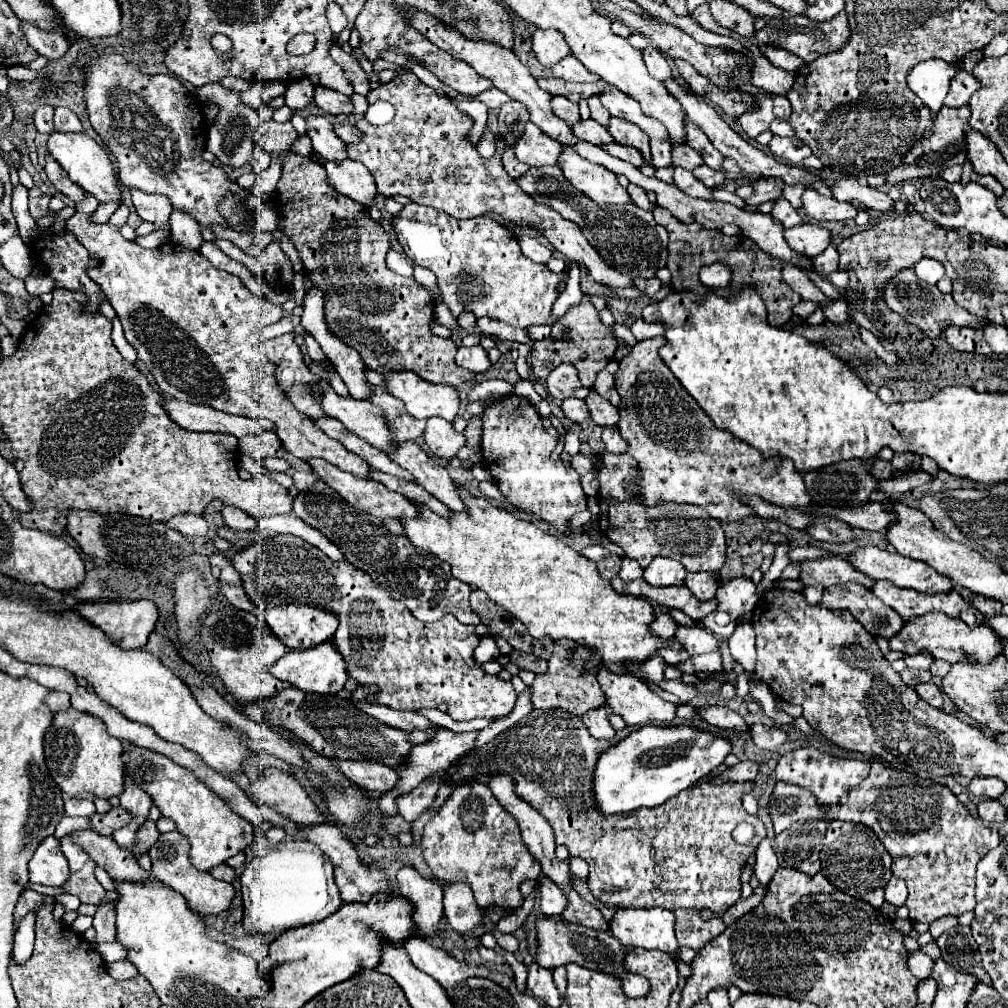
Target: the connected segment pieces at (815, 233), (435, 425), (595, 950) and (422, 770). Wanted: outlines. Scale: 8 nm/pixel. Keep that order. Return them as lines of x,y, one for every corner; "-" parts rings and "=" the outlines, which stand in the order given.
803,223
791,229
783,231
783,237
787,239
789,247
805,257
815,257
831,243
831,233
825,227
=
435,417
427,421
425,443
429,445
433,455
451,461
457,457
459,449
467,445
467,437
463,433
457,433
449,421
=
541,917
537,923
537,939
539,939
539,949
537,949
537,963
541,967
553,969
559,965
567,965
567,963
577,963
581,967
593,969
593,971
601,971
601,973
609,973
615,975
627,997
645,997
649,995
649,981
637,973
631,973
625,969
625,947
621,947
621,943
617,943
617,939
613,939
613,935
609,931
601,933
595,929
585,929
581,925
571,925
571,923
563,923
559,917
=
441,727
439,731
435,731
435,733
431,735
429,741
415,745
415,747
411,749
411,753
409,753
409,765
407,765
407,767
403,765
403,767
397,771
399,777
401,777
399,783
397,783
397,787
395,787
393,791
385,793
385,795
379,799
379,809
381,809
381,813
383,813
383,815
397,815
395,799
397,799
399,793
407,793
407,791
415,789
415,787
425,779
425,775
433,775
433,773
437,773
437,771
445,771
451,761
455,761
461,753
469,751
471,747
475,747
475,741
477,741
477,733
453,733
453,731

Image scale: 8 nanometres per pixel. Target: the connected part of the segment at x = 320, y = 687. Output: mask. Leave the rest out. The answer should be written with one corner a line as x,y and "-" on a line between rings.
321,643
313,649
305,651
287,651
273,667
269,669
273,677
277,677
283,683
289,683
295,689
301,689
305,693
319,693
319,695
333,695
339,693
347,681
347,667
341,657
341,653
333,647
333,643

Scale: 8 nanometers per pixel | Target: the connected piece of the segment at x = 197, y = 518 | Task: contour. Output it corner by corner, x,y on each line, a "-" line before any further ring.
179,515
179,517
171,517
165,523
187,537
207,535
207,521
201,515

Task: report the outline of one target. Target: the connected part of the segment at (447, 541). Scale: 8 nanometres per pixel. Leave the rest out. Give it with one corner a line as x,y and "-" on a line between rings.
459,487
459,493
467,511
453,513
451,519
445,519
421,505
419,519
401,519
407,537
415,547
447,561
455,579
485,591
489,599
523,621
531,637
551,637
553,641
565,637
593,647
601,655
607,671
615,675
629,673
625,663
643,665
659,649
685,649
679,641
657,637
649,629
655,621
653,605
647,599
617,595
593,561
581,557
555,535
517,519
487,499
473,497
463,487

